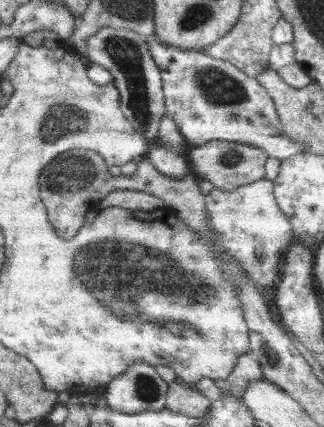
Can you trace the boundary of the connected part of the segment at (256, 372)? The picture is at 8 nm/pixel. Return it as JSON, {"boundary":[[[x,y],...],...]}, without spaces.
{"boundary":[[[247,351],[238,356],[236,366],[232,369],[230,376],[226,380],[216,379],[214,384],[222,393],[240,398],[244,396],[248,383],[253,380],[263,380],[262,368],[254,356]]]}

